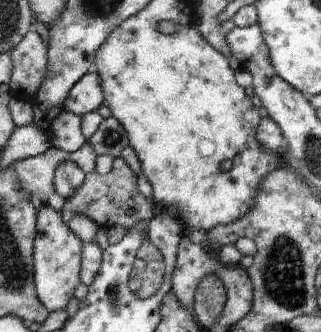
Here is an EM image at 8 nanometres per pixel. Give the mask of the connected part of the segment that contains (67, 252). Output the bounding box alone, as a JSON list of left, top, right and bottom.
[33,204,82,312]

